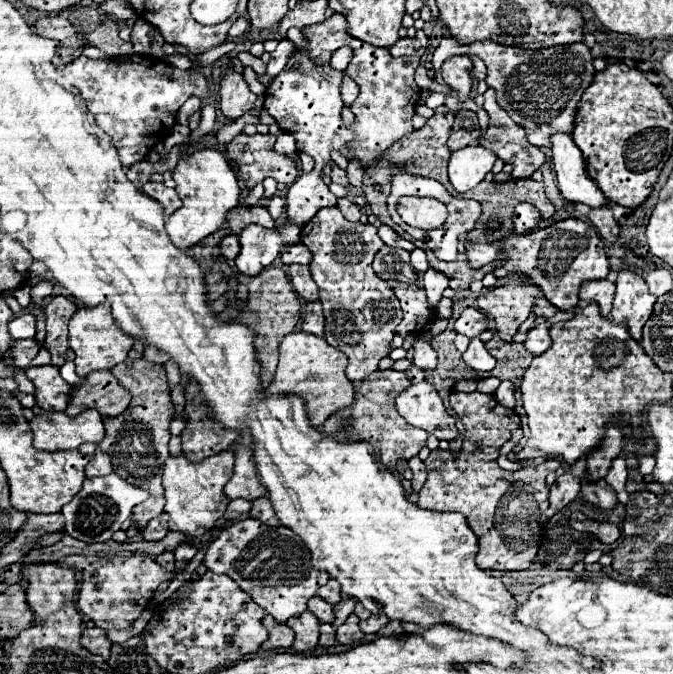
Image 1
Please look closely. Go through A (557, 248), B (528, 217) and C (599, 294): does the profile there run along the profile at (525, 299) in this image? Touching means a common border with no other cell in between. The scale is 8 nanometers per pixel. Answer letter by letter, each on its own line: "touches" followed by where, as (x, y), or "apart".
A: touches (535, 284)
B: apart
C: apart

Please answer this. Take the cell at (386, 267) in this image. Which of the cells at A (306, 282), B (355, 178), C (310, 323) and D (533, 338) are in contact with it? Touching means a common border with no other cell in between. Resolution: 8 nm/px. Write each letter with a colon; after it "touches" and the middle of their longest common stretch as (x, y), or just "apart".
A: apart
B: apart
C: apart
D: apart

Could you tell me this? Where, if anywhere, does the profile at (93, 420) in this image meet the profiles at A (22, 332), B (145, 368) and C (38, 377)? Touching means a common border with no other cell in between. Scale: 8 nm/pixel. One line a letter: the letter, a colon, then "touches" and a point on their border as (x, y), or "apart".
A: apart
B: touches (104, 430)
C: touches (54, 410)

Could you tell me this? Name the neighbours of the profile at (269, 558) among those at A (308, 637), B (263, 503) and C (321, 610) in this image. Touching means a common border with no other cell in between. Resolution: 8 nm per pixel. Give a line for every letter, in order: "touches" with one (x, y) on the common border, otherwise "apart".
A: touches (297, 615)
B: touches (264, 522)
C: touches (309, 599)

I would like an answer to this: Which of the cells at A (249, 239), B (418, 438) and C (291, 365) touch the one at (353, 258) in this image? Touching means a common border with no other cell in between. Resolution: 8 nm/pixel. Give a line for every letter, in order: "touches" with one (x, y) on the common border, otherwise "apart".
A: touches (300, 234)
B: touches (365, 377)
C: touches (341, 352)

